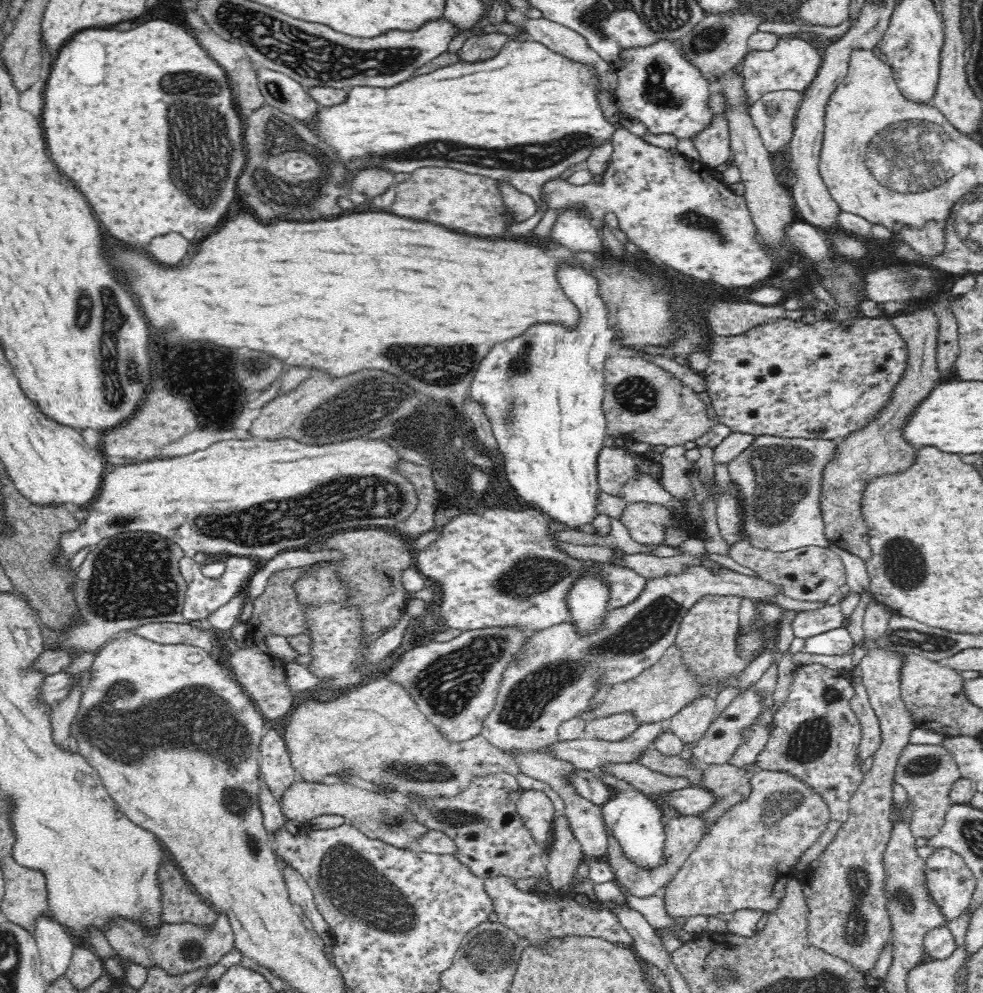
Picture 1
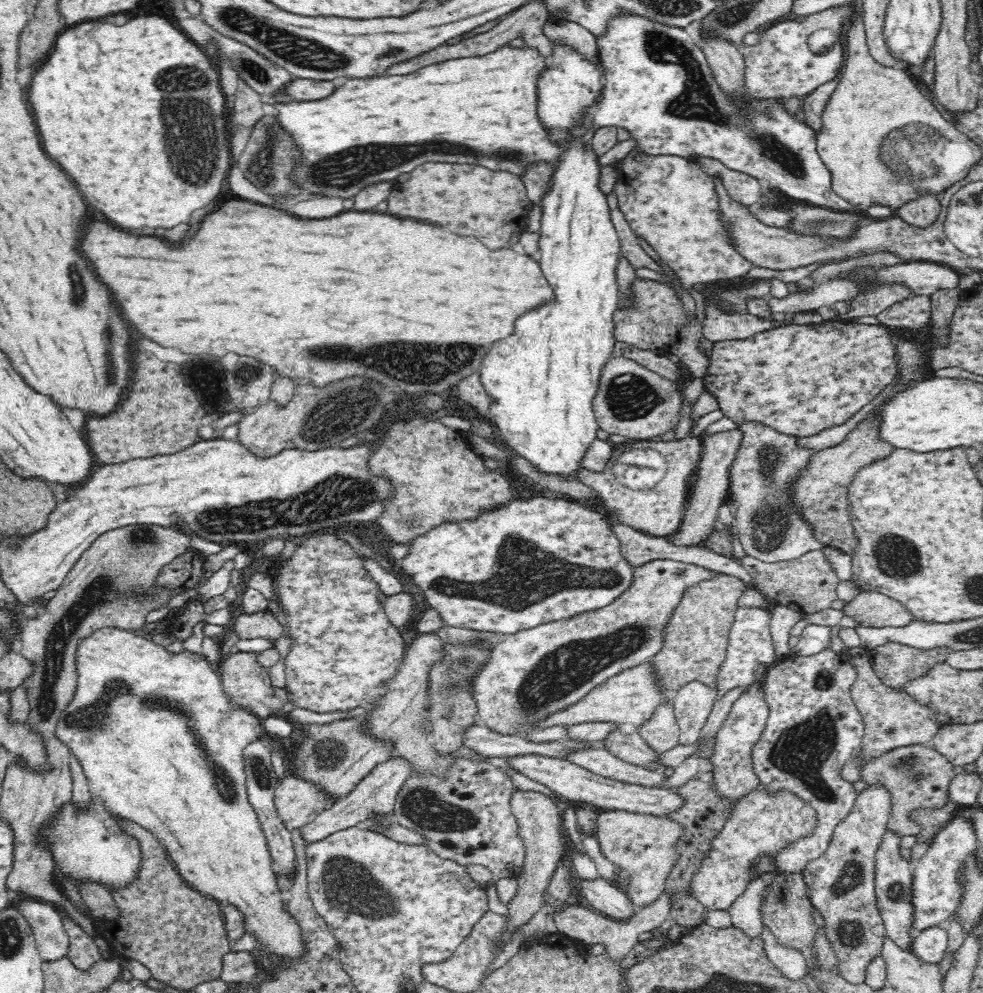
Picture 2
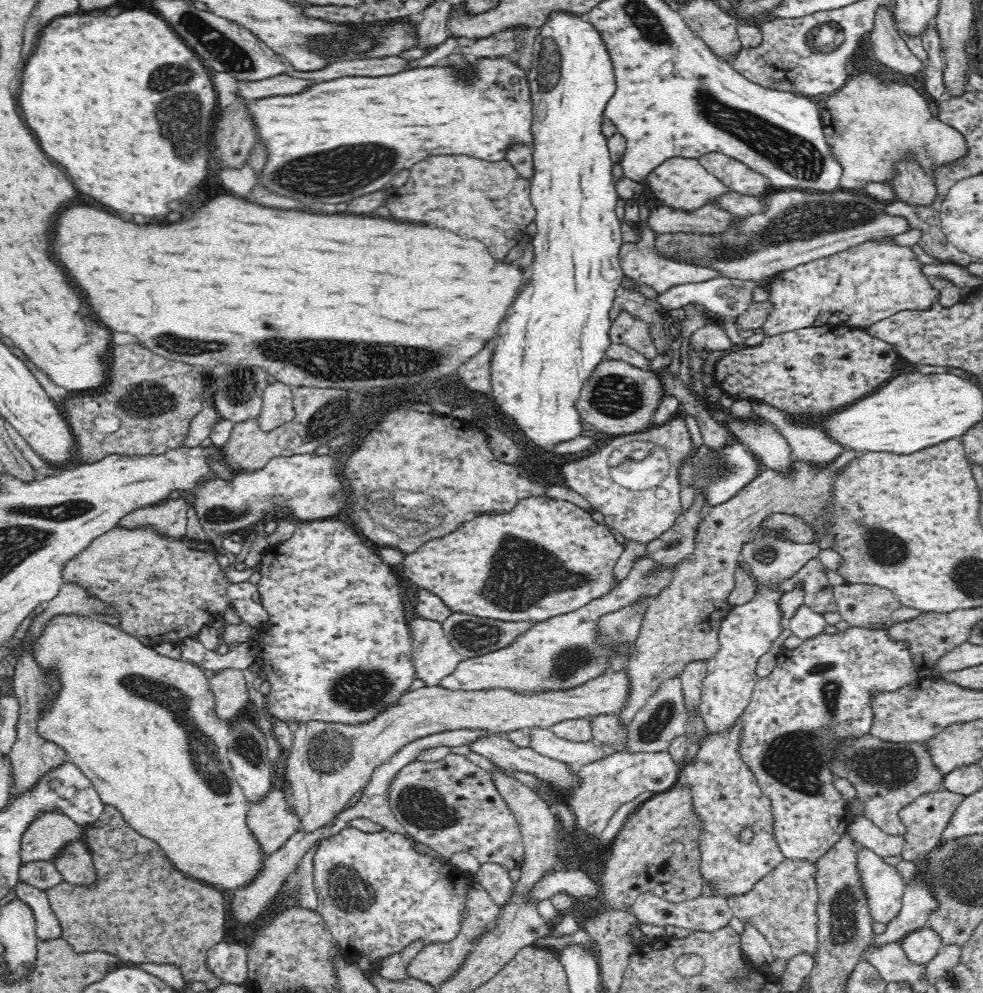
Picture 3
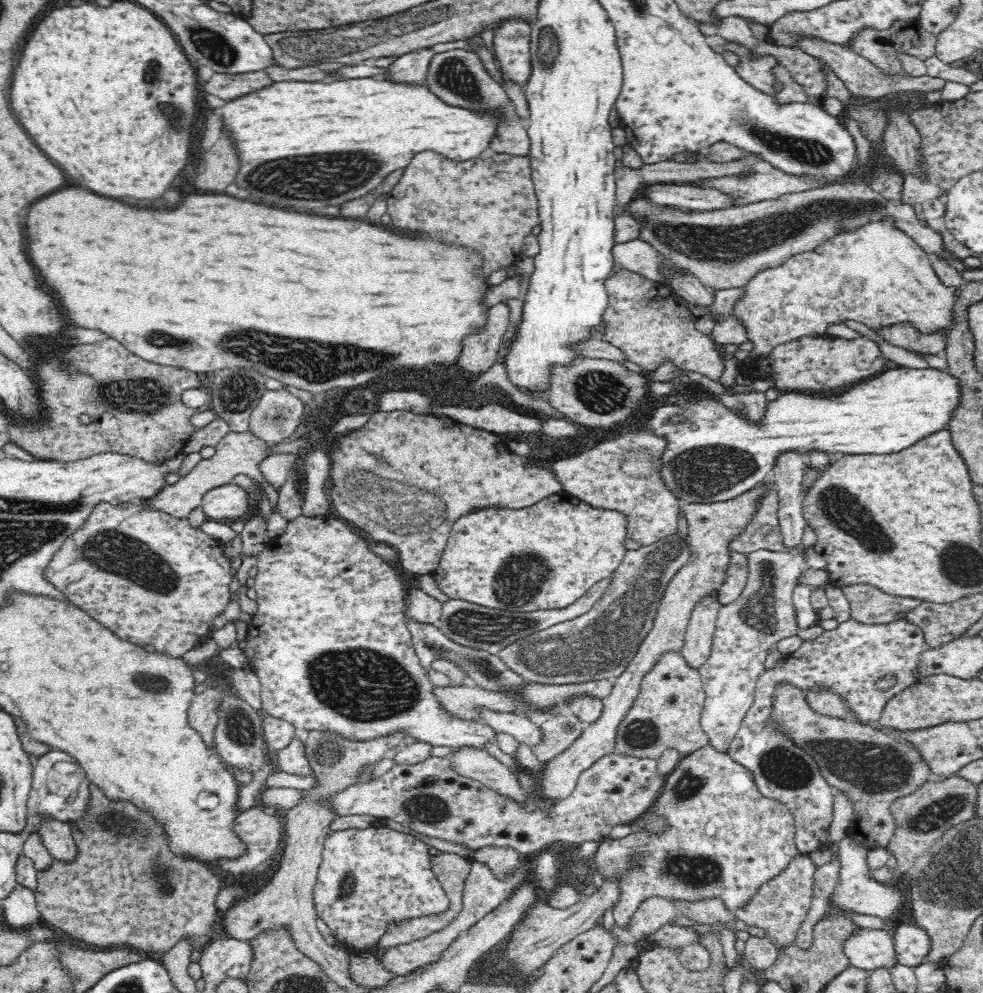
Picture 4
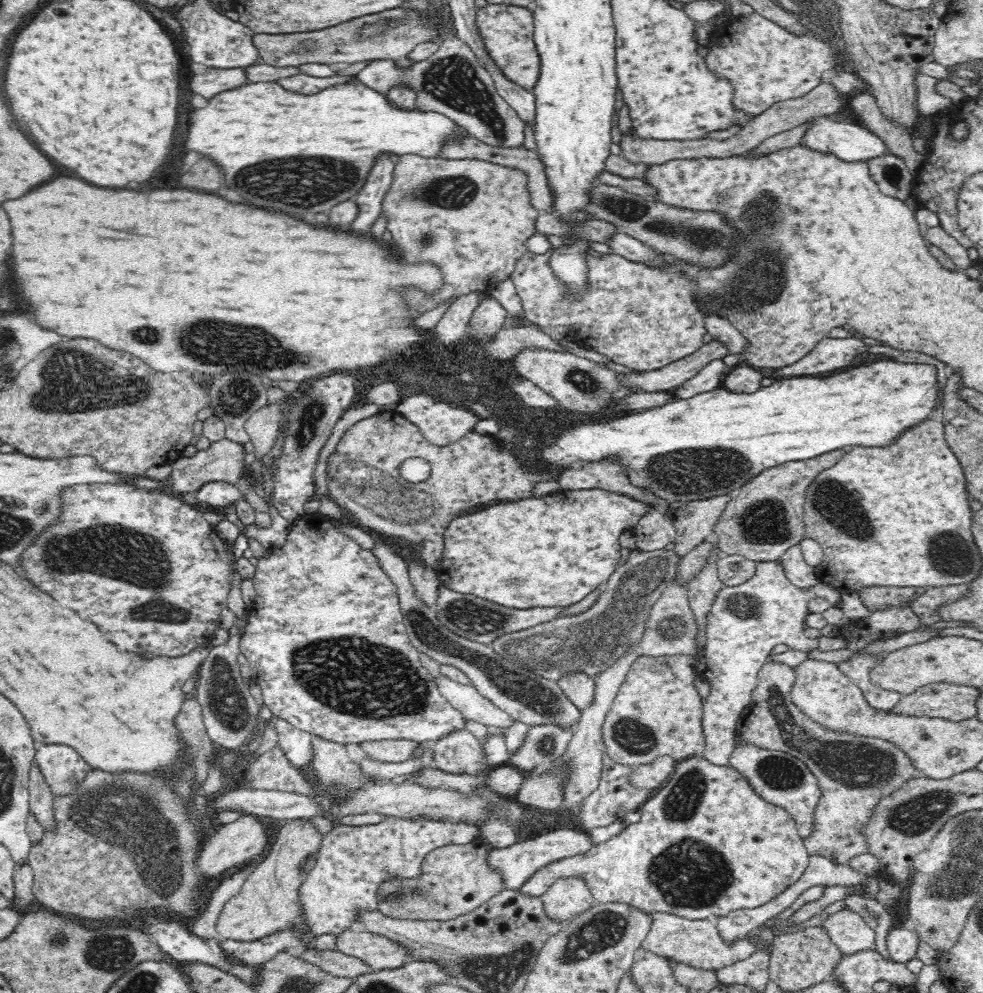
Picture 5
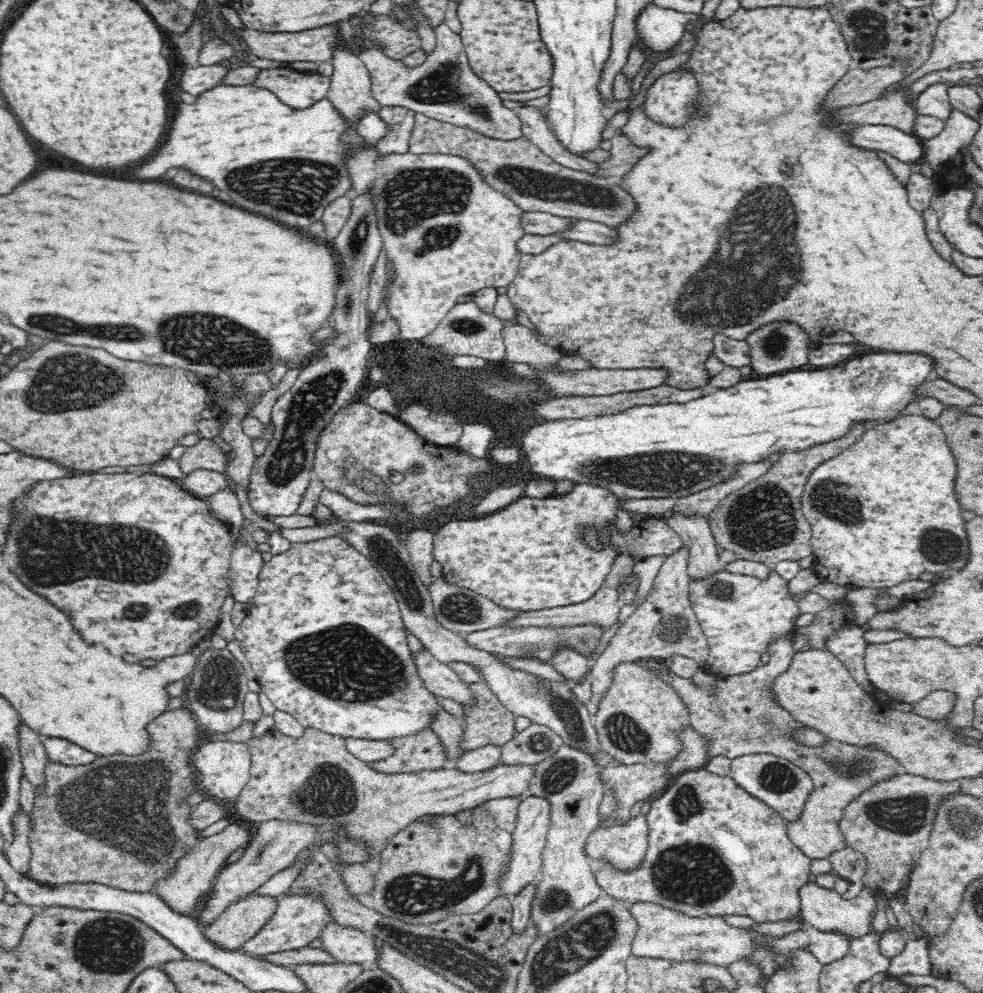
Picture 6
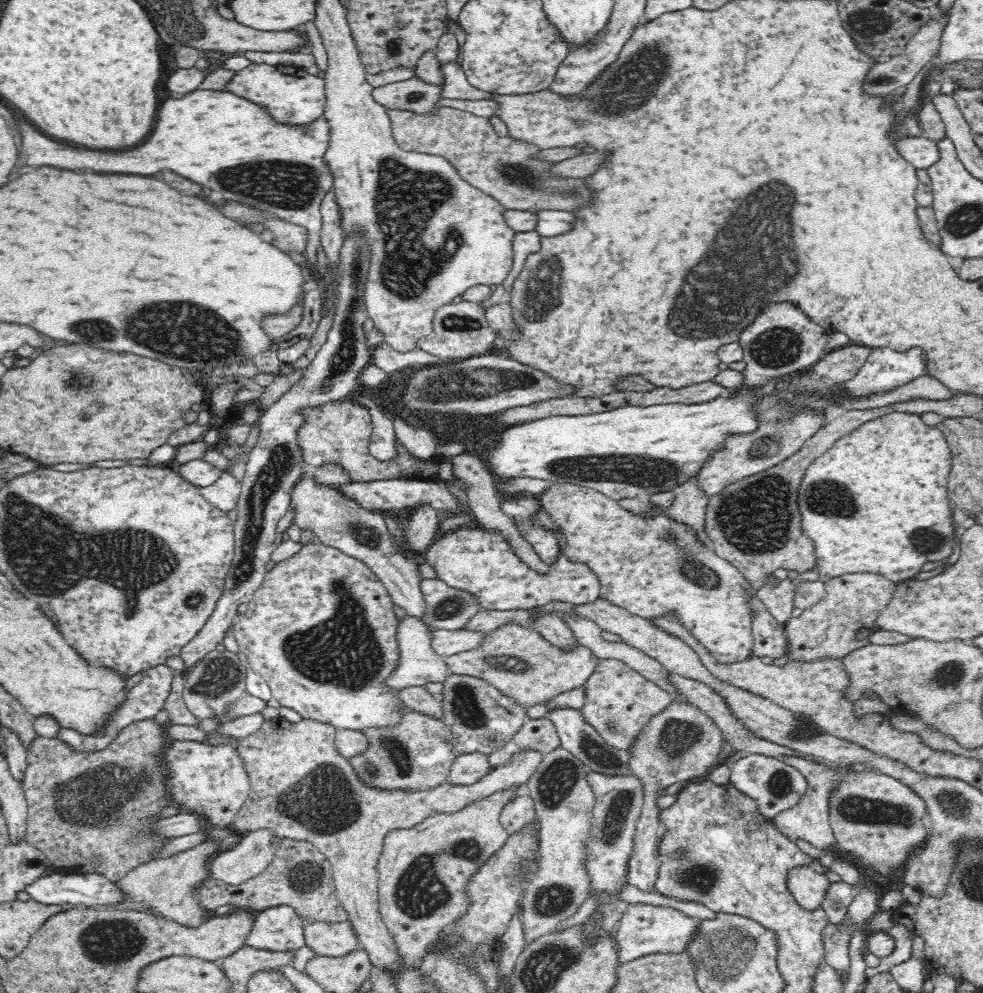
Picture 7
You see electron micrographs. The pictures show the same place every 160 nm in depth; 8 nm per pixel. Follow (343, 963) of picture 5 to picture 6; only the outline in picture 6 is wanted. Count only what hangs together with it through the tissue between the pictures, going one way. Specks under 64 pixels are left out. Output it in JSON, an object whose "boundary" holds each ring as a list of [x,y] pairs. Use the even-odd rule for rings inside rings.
{"boundary":[[[309,947],[275,952],[274,954],[250,954],[250,957],[258,957],[259,960],[264,960],[265,962],[270,962],[284,967],[300,964],[333,964],[337,962],[334,957],[332,957],[330,953],[324,951],[324,949]]]}

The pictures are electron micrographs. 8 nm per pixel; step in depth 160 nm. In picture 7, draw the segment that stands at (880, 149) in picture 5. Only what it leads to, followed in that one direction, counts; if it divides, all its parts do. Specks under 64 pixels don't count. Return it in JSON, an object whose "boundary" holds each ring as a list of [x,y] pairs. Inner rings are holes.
{"boundary":[[[927,137],[904,138],[896,144],[898,152],[917,169],[928,170],[936,164],[941,157],[938,142]]]}

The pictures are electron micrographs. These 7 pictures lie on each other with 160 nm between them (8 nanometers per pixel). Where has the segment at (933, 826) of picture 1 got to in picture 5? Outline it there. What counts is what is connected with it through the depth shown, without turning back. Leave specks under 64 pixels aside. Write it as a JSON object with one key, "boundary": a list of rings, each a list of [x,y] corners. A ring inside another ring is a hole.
{"boundary":[[[771,659],[764,663],[758,672],[758,684],[752,690],[752,700],[736,720],[734,748],[736,745],[748,743],[758,748],[791,754],[812,771],[820,785],[821,796],[812,814],[814,817],[812,832],[803,839],[804,846],[810,855],[822,855],[832,862],[848,865],[848,860],[852,856],[866,853],[866,841],[860,833],[860,826],[870,818],[878,800],[898,790],[907,780],[922,776],[922,771],[914,767],[908,756],[905,756],[896,745],[883,738],[859,737],[834,732],[810,719],[790,699],[790,688],[794,684],[794,678],[796,678],[794,667]]]}

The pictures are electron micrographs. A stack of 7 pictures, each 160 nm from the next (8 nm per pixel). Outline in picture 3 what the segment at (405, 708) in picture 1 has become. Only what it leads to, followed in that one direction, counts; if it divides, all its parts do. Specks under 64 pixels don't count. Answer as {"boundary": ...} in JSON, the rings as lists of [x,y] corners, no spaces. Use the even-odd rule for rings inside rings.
{"boundary":[[[418,614],[409,623],[413,635],[413,663],[416,680],[421,678],[426,685],[436,686],[444,676],[452,674],[461,658],[444,634],[440,622]]]}

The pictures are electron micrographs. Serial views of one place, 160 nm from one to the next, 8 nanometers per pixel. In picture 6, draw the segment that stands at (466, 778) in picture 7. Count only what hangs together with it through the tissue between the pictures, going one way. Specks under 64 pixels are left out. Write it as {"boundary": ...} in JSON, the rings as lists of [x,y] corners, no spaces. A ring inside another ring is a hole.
{"boundary":[[[486,745],[462,752],[456,760],[452,761],[451,767],[464,773],[475,773],[487,771],[501,764],[500,747]]]}

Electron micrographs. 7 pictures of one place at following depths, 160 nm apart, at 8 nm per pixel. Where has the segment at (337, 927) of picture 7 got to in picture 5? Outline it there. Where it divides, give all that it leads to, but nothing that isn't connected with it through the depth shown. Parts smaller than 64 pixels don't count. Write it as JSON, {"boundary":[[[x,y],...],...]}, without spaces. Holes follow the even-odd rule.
{"boundary":[[[344,928],[340,934],[336,935],[335,945],[338,951],[362,960],[372,971],[399,968],[412,960],[406,955],[404,947],[400,947],[398,943],[394,943],[386,937],[371,933],[370,931],[355,932],[350,928]]]}

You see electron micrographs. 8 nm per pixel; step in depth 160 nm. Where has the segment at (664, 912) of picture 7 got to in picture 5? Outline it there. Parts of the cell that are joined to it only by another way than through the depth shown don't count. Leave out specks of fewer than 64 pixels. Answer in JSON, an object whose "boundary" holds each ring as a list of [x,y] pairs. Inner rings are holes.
{"boundary":[[[650,912],[648,915],[652,919],[652,926],[641,946],[666,960],[674,960],[684,965],[698,969],[711,969],[716,972],[736,962],[746,960],[756,951],[766,951],[768,954],[773,951],[773,936],[764,933],[759,936],[744,934],[742,938],[734,938],[727,942],[721,937],[717,926],[708,919],[688,920],[675,914],[658,912]]]}

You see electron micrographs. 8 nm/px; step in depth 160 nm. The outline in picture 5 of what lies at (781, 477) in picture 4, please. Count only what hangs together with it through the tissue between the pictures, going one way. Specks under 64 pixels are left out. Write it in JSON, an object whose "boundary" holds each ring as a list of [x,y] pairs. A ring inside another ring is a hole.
{"boundary":[[[792,546],[778,562],[782,565],[784,574],[794,586],[808,588],[808,586],[814,586],[814,584],[821,582],[818,577],[818,569],[806,564],[803,560],[800,546]]]}

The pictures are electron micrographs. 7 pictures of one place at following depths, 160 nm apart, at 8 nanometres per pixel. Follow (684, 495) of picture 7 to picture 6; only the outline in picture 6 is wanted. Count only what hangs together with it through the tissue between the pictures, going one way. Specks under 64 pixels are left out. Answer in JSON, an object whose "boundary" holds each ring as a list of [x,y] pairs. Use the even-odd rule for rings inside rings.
{"boundary":[[[676,508],[656,515],[640,515],[634,511],[628,511],[628,514],[635,524],[647,519],[658,519],[680,535],[683,546],[689,551],[689,578],[706,578],[724,568],[708,518],[702,515],[684,515],[682,511],[676,511]]]}

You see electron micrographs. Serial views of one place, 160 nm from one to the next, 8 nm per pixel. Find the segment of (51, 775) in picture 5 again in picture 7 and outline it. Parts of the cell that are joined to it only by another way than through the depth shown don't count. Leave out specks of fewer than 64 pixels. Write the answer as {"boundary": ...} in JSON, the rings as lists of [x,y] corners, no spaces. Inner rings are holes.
{"boundary":[[[158,664],[152,668],[148,668],[141,672],[141,680],[126,692],[126,698],[114,706],[114,710],[110,710],[110,718],[98,726],[92,734],[83,734],[73,728],[60,729],[57,737],[67,742],[74,750],[102,750],[116,738],[118,732],[128,724],[132,724],[141,720],[152,719],[158,711],[162,709],[162,704],[166,702],[166,698],[171,690],[172,673],[165,664]]]}

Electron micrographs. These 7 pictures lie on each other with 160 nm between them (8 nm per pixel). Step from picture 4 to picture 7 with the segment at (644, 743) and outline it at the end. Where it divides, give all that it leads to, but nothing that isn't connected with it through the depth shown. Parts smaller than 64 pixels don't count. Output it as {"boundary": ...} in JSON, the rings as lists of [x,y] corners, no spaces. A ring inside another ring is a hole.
{"boundary":[[[600,659],[583,688],[584,705],[580,713],[584,721],[598,731],[606,744],[627,751],[644,724],[673,700],[673,695],[666,689],[618,659]]]}

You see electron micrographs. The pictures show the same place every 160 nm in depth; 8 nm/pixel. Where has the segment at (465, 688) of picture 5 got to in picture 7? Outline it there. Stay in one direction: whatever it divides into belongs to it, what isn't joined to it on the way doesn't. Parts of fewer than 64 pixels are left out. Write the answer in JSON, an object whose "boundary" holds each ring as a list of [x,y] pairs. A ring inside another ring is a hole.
{"boundary":[[[399,611],[396,642],[400,651],[400,658],[396,662],[396,668],[388,674],[388,678],[382,682],[384,687],[399,691],[406,686],[423,686],[426,682],[444,682],[444,678],[450,673],[444,657],[436,654],[432,648],[431,633],[428,627],[418,617],[412,617],[404,611]]]}

